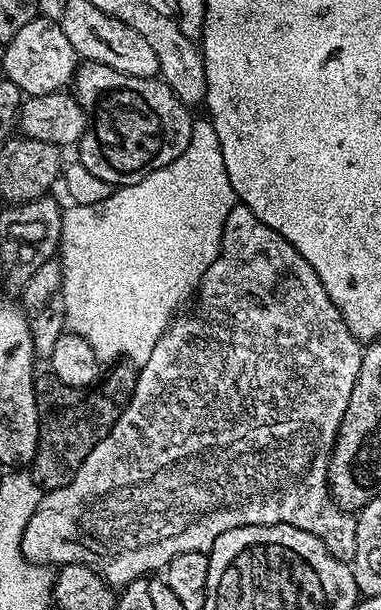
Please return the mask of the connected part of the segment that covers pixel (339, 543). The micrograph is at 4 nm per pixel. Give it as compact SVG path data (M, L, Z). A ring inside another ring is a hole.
M236 204L225 220L223 242L219 246L217 260L203 273L198 283L199 299L195 307L187 315L176 317L166 332L153 344L153 352L144 366L138 367L139 379L135 385L129 404L121 412L117 424L107 435L85 456L81 468L73 476L67 486L56 490L48 490L44 495L25 532L23 533L23 556L29 562L42 563L47 554L50 542L68 542L71 546L80 546L87 554L96 554L96 559L115 558L119 566L135 566L143 575L166 567L181 552L207 552L212 544L221 536L221 532L233 532L233 528L246 526L272 526L273 524L289 524L293 528L301 528L313 536L317 536L333 552L333 556L344 560L354 559L357 548L357 532L355 531L356 515L341 510L331 499L331 489L327 487L327 469L331 453L335 447L335 437L341 428L341 420L345 416L345 408L349 408L349 398L353 396L353 388L357 384L357 376L361 372L361 360L364 347L358 338L349 332L337 304L329 300L329 292L325 292L325 284L313 272L309 260L293 248L289 240L285 240L269 224L257 220L257 216L248 206Z

